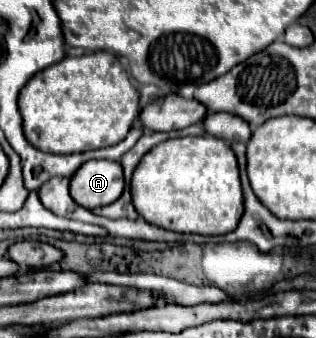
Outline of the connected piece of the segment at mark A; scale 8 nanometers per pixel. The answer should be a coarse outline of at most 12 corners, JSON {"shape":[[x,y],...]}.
{"shape":[[84,162],[68,190],[88,210],[124,190],[120,162]]}

